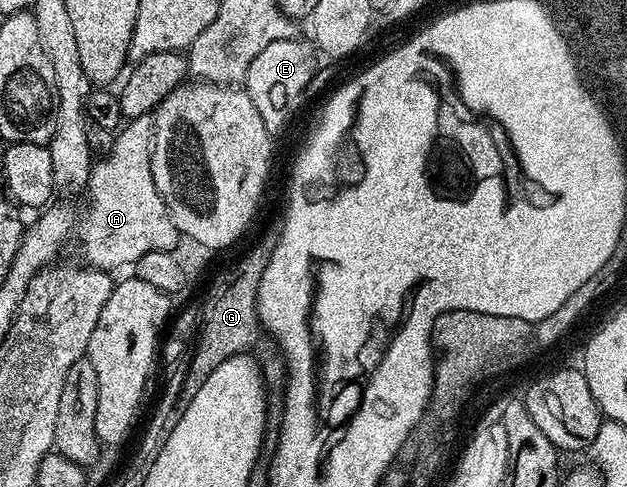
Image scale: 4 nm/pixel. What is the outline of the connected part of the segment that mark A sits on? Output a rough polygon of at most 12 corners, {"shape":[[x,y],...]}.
{"shape":[[151,116],[88,173],[84,257],[135,266],[182,241],[154,187]]}

